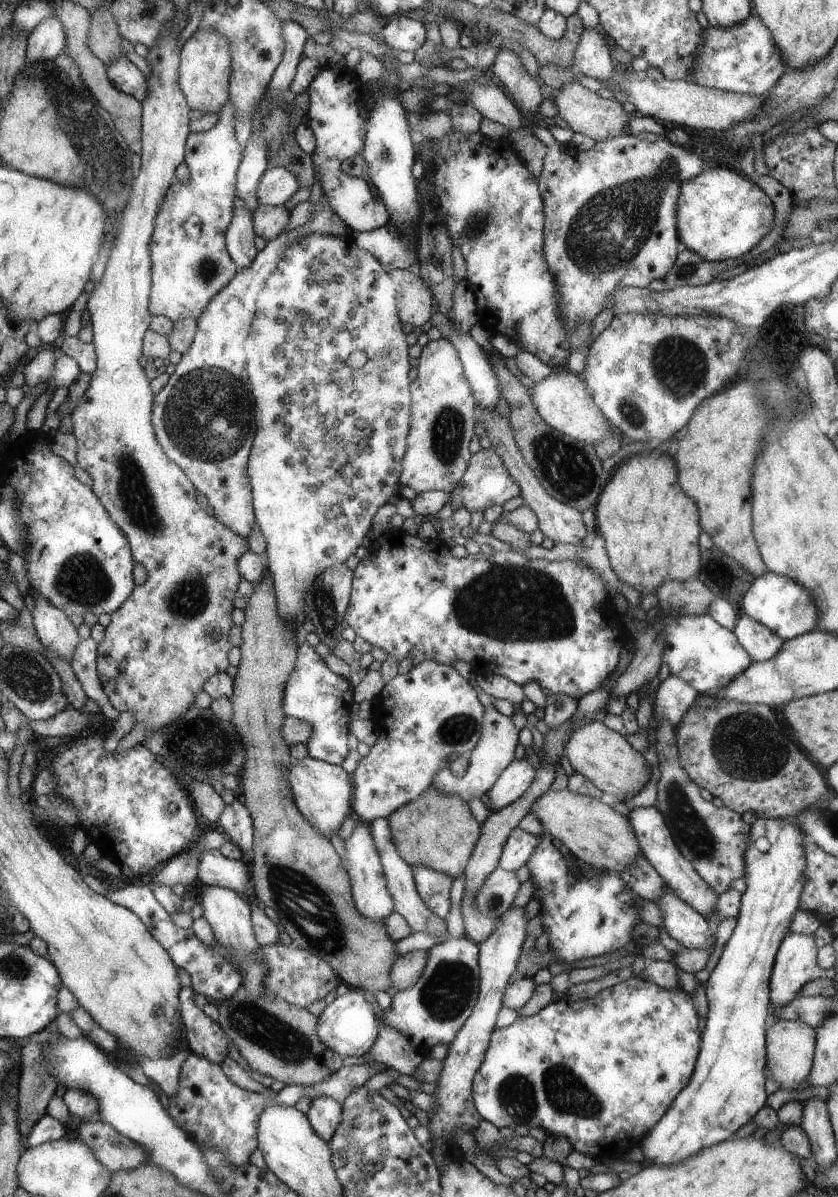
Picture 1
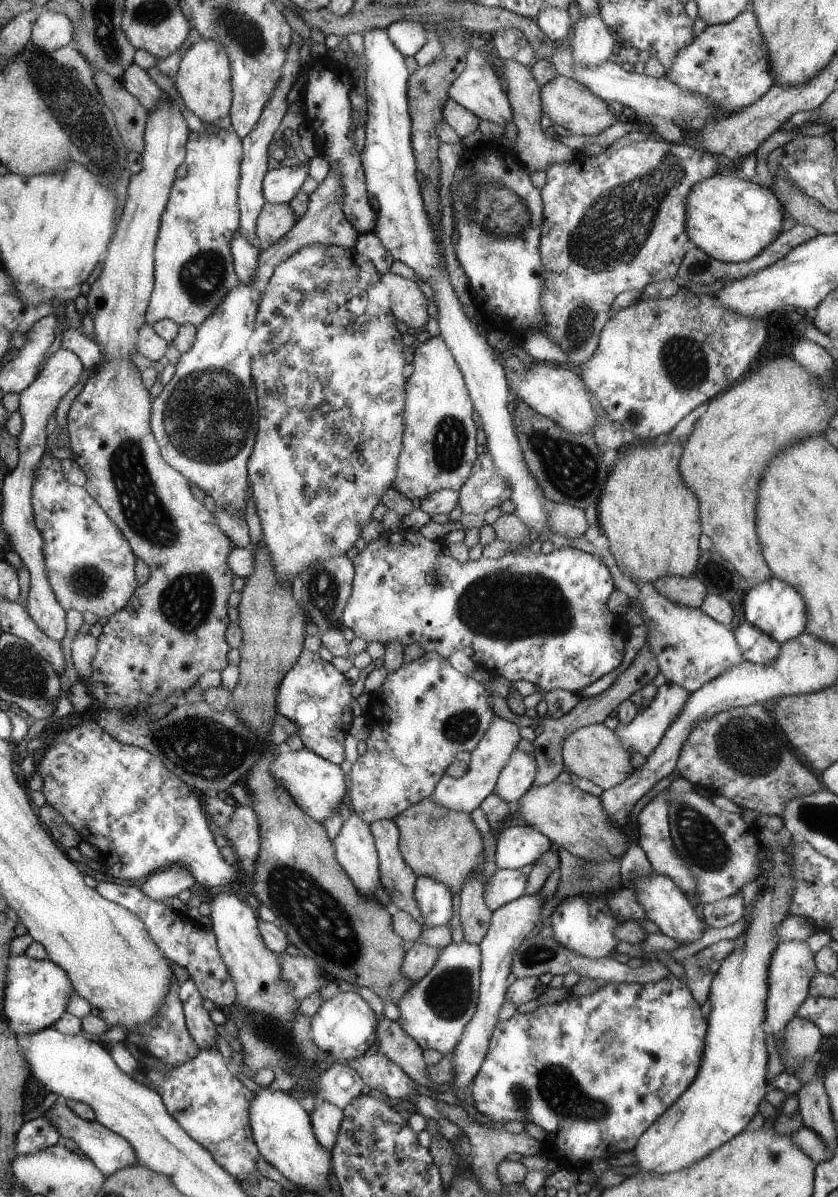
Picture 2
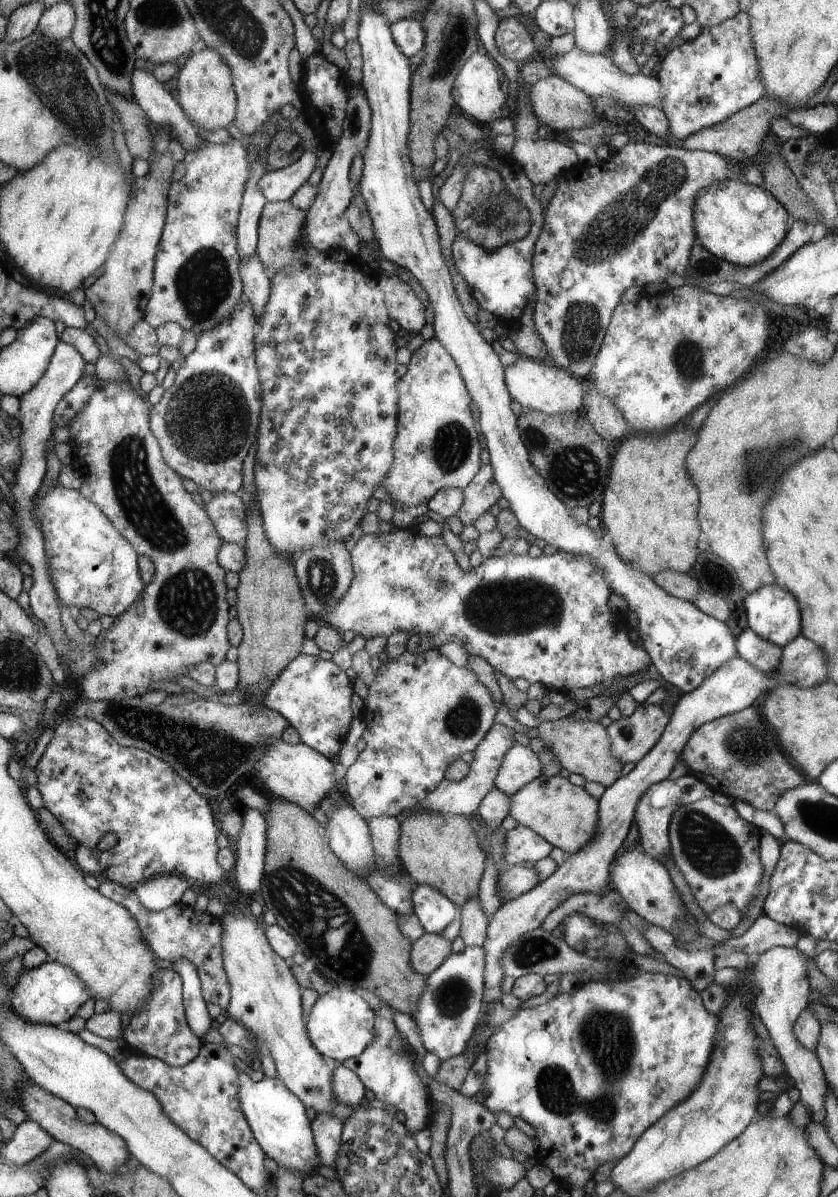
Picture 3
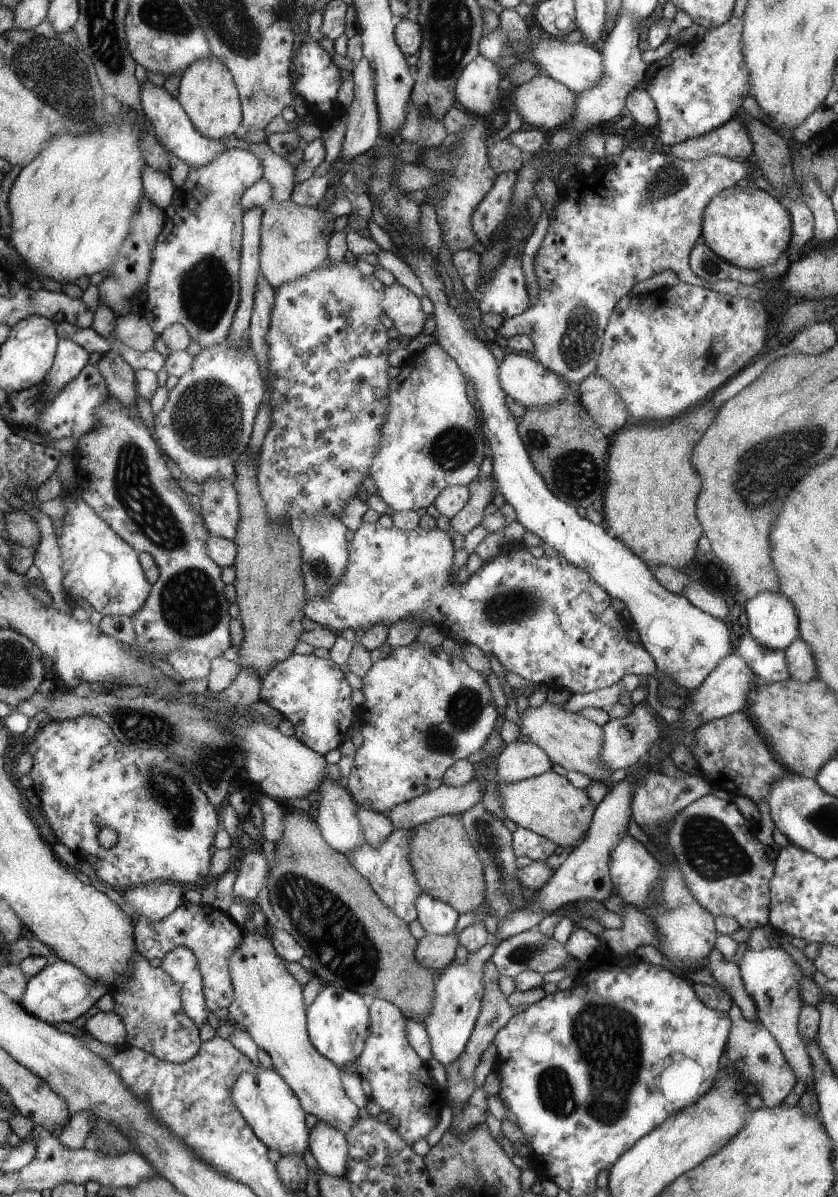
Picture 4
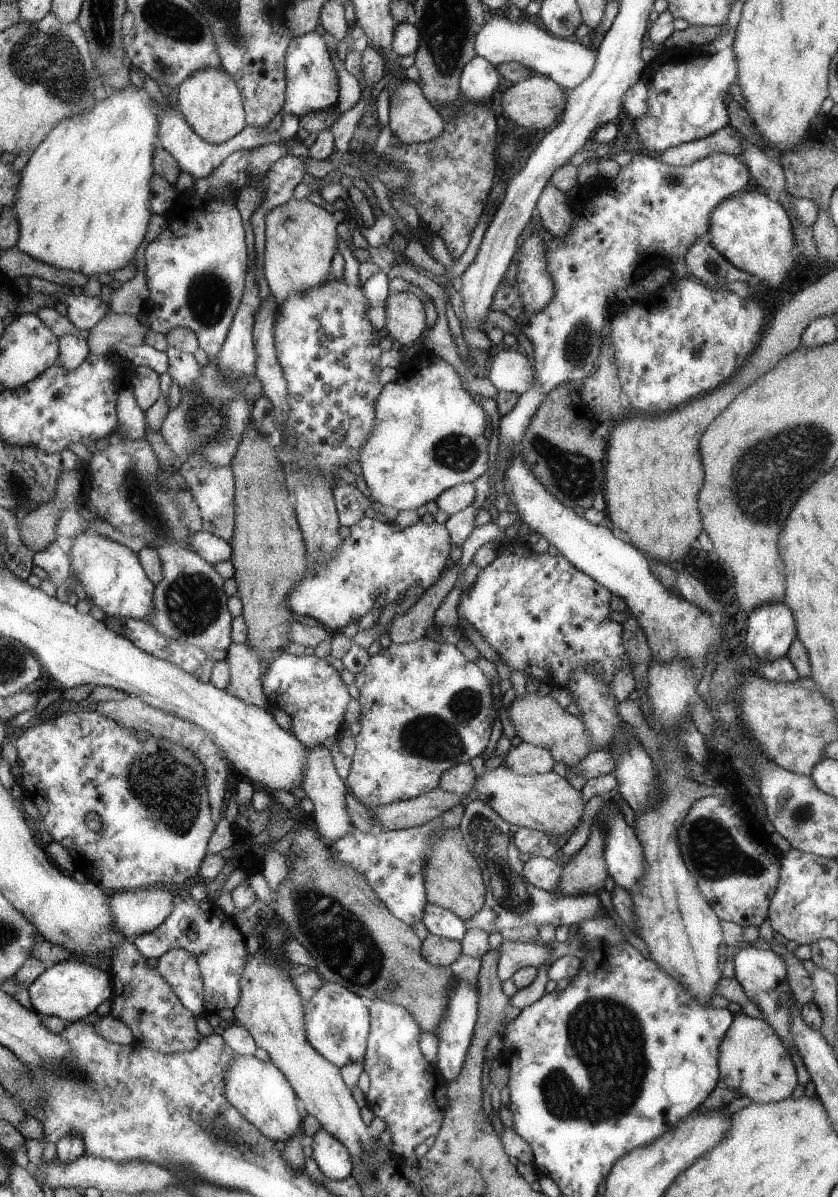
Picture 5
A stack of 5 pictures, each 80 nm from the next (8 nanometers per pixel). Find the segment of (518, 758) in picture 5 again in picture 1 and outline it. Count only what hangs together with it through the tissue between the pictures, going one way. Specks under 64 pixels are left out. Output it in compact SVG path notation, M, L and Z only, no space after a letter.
M525 757L512 760L485 798L496 808L496 811L502 810L505 806L518 801L531 788L536 771L536 768Z

